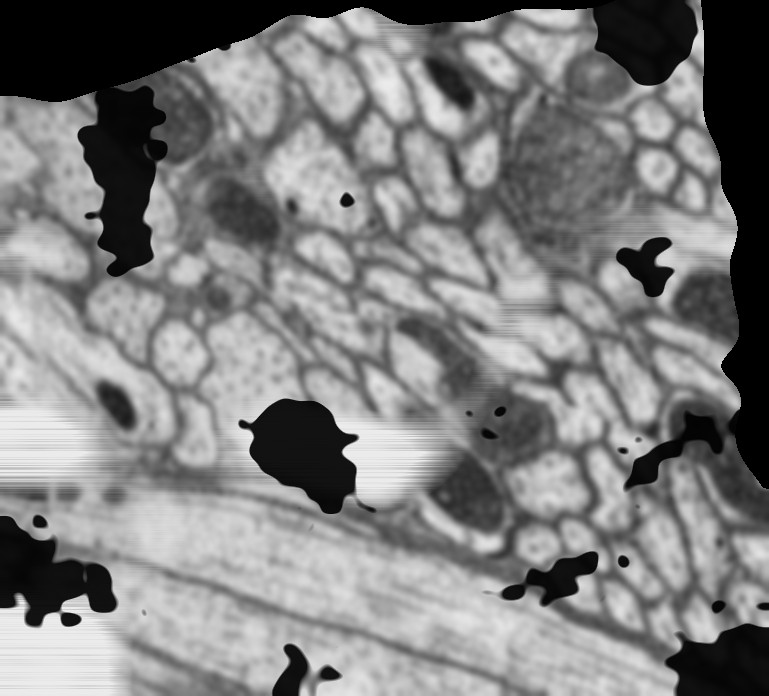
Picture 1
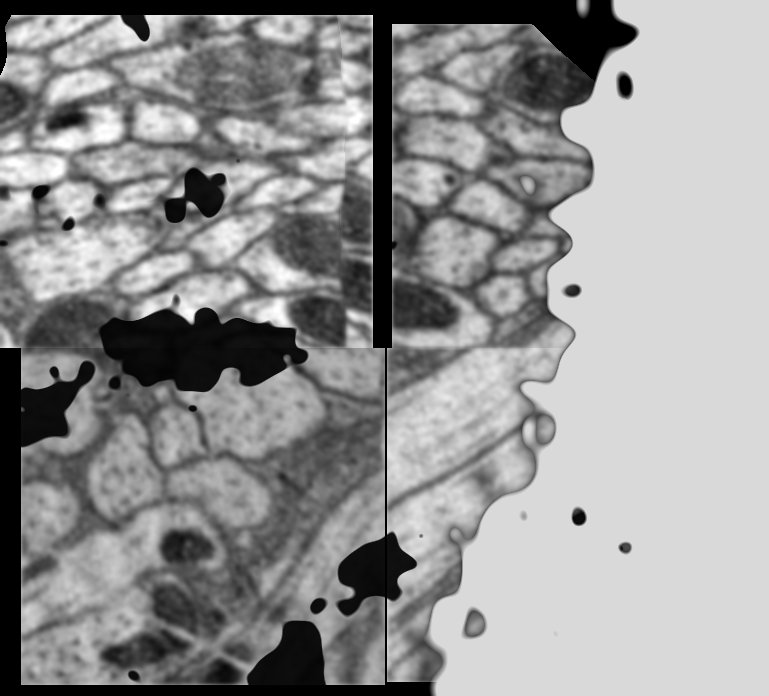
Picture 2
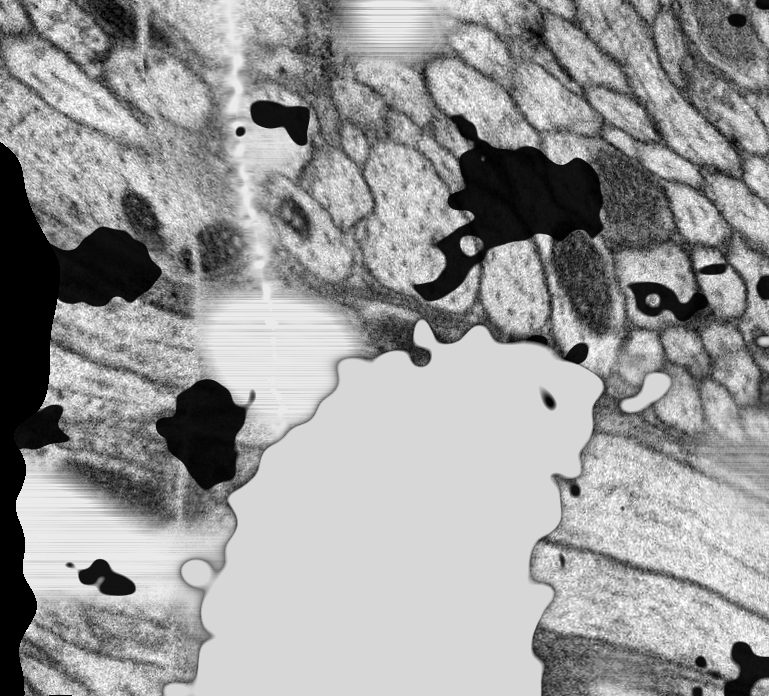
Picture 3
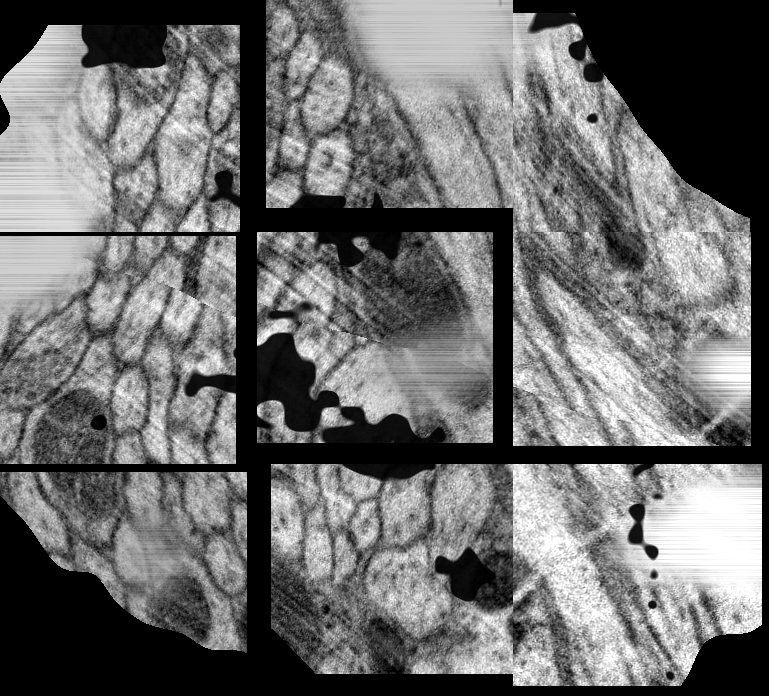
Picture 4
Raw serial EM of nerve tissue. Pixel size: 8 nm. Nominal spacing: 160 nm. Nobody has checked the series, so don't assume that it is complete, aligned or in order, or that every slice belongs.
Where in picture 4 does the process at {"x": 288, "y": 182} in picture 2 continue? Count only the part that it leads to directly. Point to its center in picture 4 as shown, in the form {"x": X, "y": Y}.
{"x": 128, "y": 402}

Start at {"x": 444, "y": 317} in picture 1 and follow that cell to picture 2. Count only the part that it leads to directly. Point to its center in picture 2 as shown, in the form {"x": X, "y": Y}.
{"x": 217, "y": 245}

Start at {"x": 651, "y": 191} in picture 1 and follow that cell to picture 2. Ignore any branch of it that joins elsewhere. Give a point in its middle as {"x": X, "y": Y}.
{"x": 293, "y": 27}

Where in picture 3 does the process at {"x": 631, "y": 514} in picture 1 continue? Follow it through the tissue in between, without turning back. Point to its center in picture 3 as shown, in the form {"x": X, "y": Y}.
{"x": 723, "y": 288}

